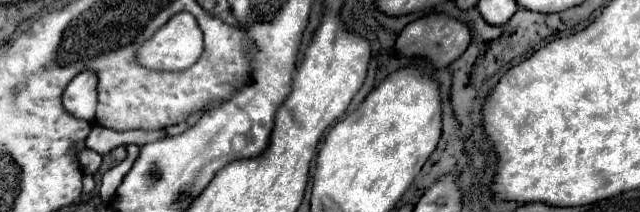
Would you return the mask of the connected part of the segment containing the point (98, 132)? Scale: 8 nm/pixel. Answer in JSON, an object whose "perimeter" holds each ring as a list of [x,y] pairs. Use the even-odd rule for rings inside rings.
{"perimeter":[[[93,125],[91,133],[87,135],[85,145],[97,153],[109,153],[113,147],[119,145],[145,145],[149,141],[155,139],[163,139],[165,133],[163,131],[143,131],[143,129],[135,129],[135,131],[113,131],[113,129],[105,129],[101,125]]]}

